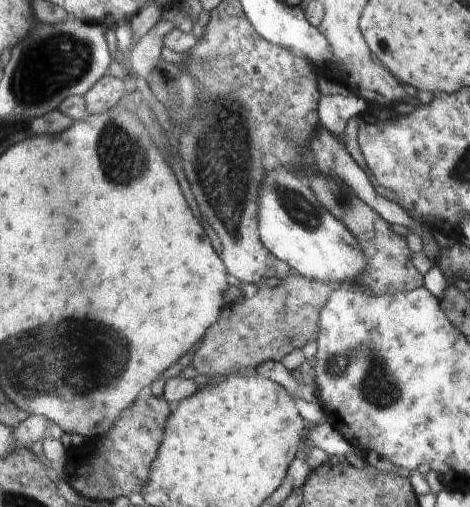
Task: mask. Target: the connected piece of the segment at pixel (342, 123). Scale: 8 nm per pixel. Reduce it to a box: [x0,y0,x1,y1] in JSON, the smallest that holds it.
[315,93,368,143]

